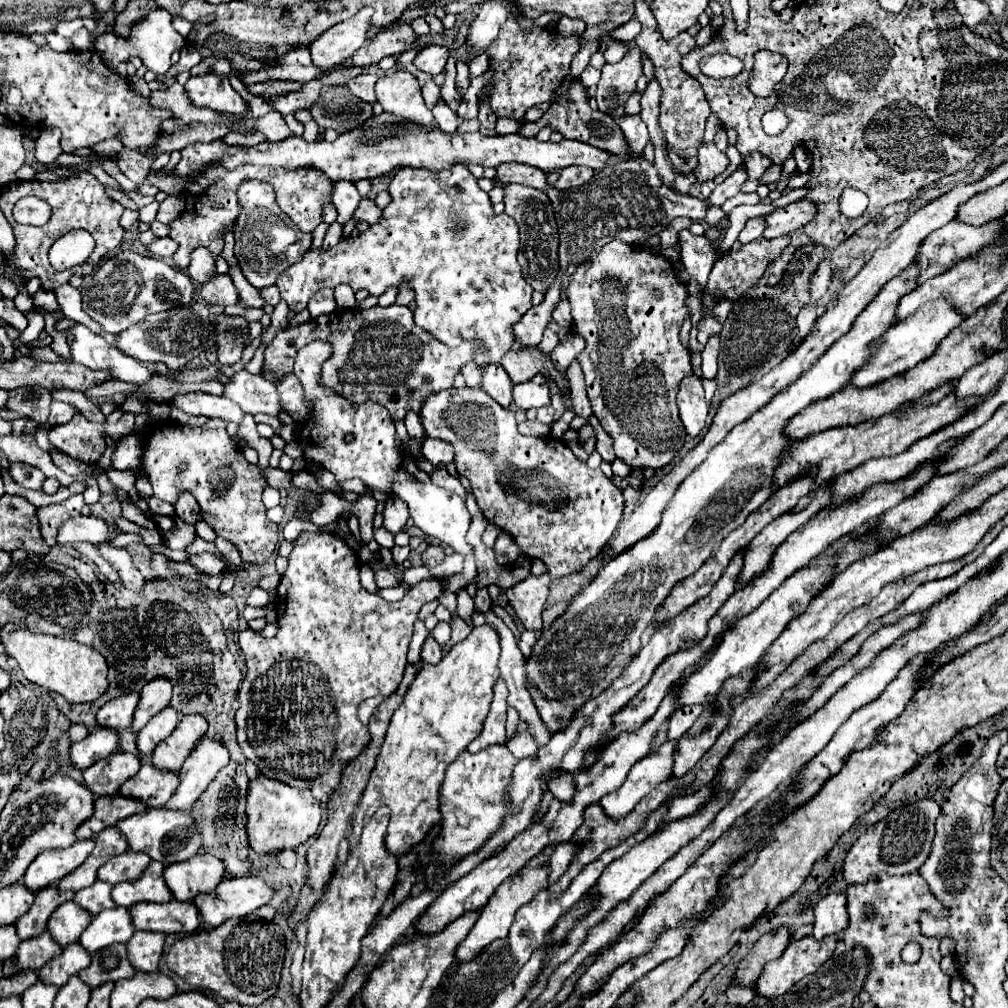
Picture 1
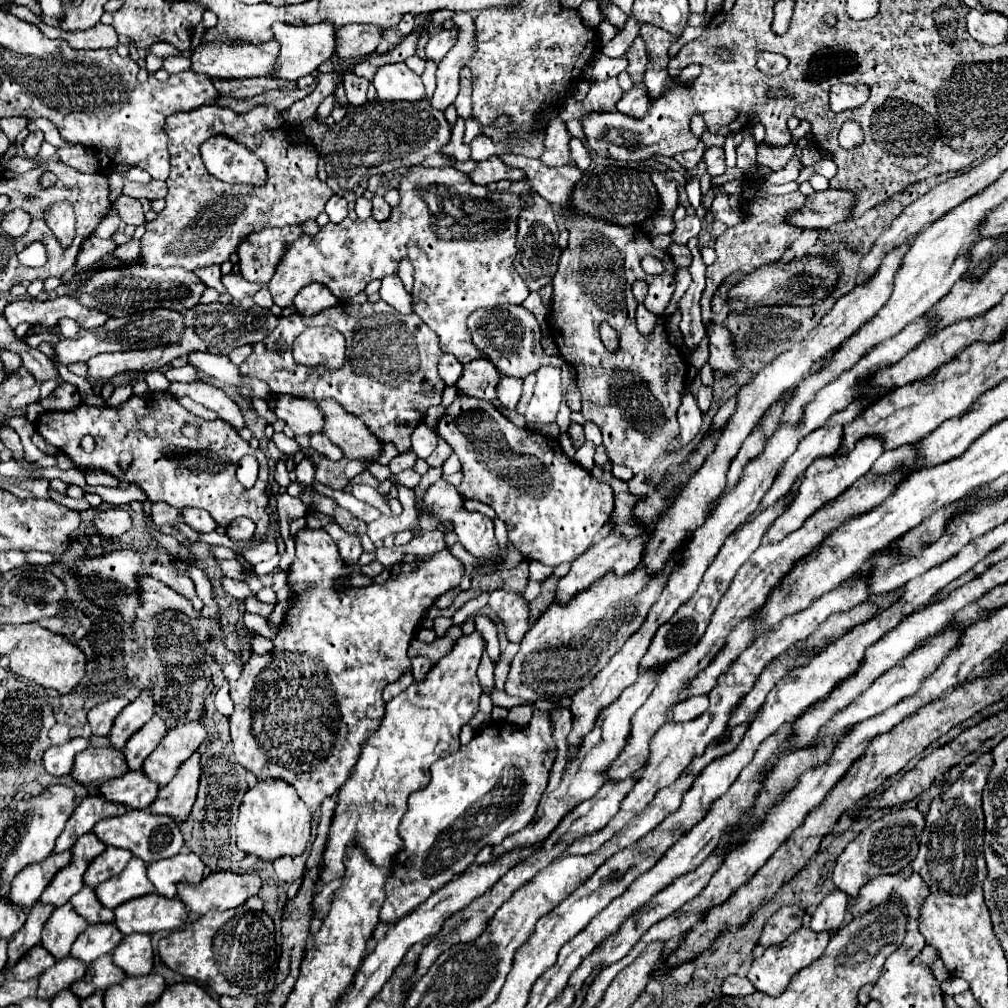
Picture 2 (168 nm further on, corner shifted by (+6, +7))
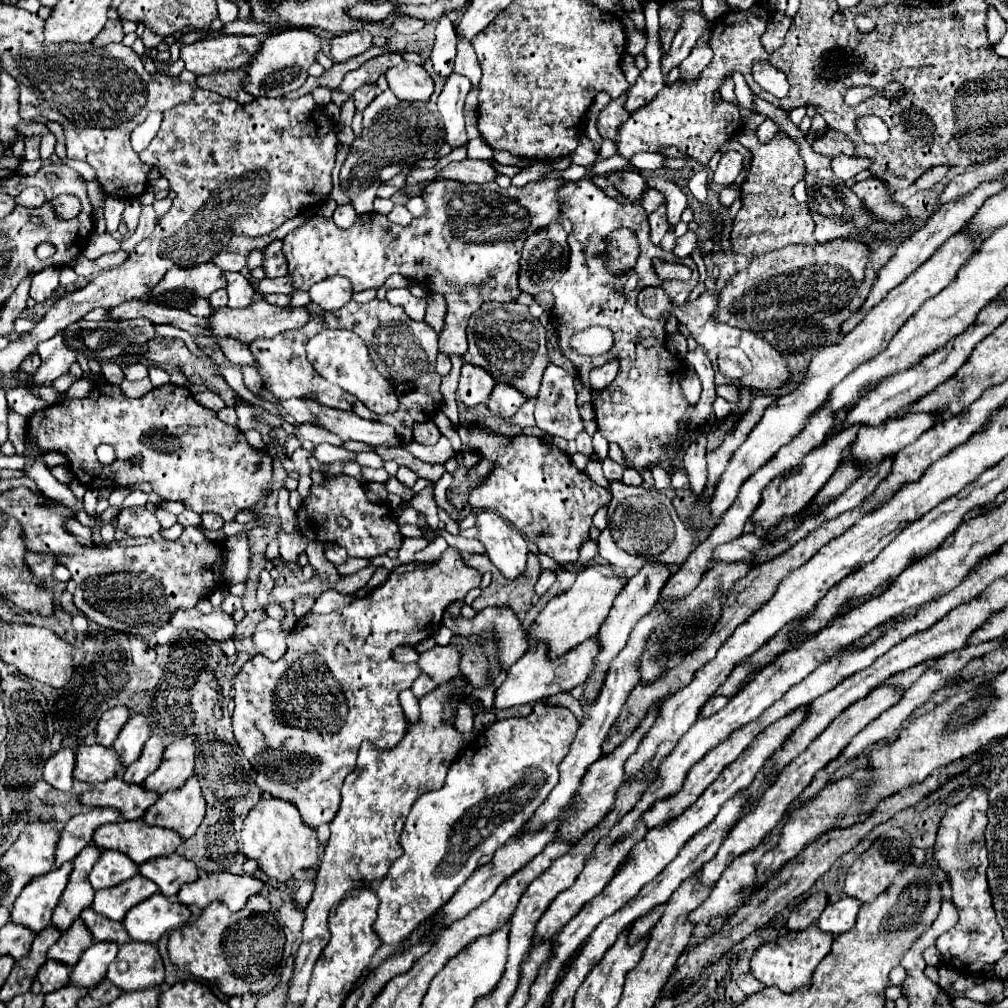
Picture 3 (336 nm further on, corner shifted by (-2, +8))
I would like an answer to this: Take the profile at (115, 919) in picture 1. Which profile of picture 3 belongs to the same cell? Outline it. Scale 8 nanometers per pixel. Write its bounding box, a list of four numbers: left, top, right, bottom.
[71,942,119,988]

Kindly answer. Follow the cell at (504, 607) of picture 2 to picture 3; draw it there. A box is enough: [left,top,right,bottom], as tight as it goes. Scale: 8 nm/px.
[443,604,529,668]

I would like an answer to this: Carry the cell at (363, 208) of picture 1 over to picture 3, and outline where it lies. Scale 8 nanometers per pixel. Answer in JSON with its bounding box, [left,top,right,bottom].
[387,206,413,224]

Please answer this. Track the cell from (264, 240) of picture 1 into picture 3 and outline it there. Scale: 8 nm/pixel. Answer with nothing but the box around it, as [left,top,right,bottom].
[263,240,287,278]

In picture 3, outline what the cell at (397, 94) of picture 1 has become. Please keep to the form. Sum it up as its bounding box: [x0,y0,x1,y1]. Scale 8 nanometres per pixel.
[385,62,433,100]

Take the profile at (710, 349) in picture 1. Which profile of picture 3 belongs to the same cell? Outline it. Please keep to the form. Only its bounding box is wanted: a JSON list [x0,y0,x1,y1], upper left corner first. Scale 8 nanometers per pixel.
[716,384,741,407]

